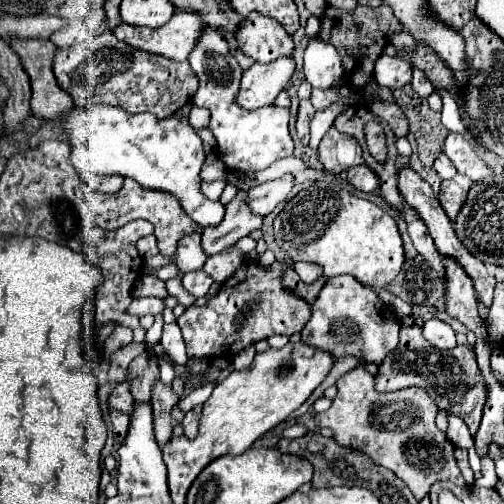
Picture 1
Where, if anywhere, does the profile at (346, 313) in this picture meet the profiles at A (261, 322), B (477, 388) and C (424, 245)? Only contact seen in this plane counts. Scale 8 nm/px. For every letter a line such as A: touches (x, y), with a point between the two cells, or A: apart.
A: touches (309, 318)
B: touches (396, 348)
C: apart

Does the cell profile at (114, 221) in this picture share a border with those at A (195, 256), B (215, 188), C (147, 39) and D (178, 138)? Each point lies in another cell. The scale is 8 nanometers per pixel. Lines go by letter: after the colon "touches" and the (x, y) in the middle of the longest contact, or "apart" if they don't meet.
A: touches (185, 235)
B: apart
C: apart
D: touches (167, 194)

